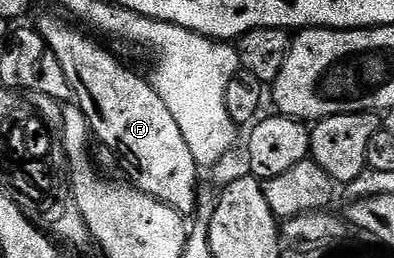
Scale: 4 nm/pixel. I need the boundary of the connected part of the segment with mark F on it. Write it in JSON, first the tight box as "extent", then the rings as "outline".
{"extent":[35,16,199,214],"outline":[[[45,16],[35,24],[37,33],[51,46],[55,58],[59,58],[59,66],[63,66],[63,74],[73,91],[73,100],[76,107],[81,109],[81,113],[87,118],[89,127],[93,130],[93,135],[98,141],[101,140],[113,152],[118,152],[125,159],[125,164],[129,167],[128,179],[132,181],[141,191],[148,196],[154,196],[159,202],[171,206],[175,211],[182,214],[193,214],[197,211],[197,172],[199,166],[195,162],[195,154],[191,154],[190,147],[187,146],[186,139],[183,138],[179,125],[175,123],[175,117],[171,110],[167,110],[167,105],[163,103],[163,98],[155,94],[152,84],[144,75],[136,76],[129,68],[124,68],[103,45],[100,39],[92,40],[88,36],[88,31],[80,32],[77,28],[72,28],[65,20],[60,20],[57,16]]]}

